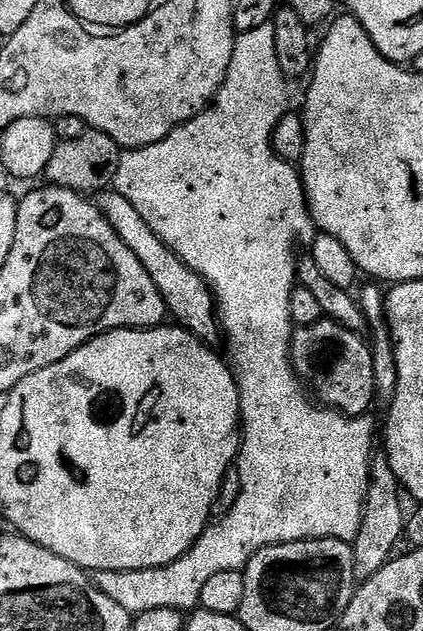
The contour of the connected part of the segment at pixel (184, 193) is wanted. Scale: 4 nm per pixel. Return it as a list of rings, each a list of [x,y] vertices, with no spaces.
[[[273,23],[256,26],[256,30],[237,33],[234,37],[232,62],[228,66],[226,80],[211,100],[210,105],[196,118],[189,120],[187,124],[182,124],[176,130],[172,130],[172,134],[168,134],[168,138],[164,138],[152,146],[123,151],[120,166],[116,170],[113,187],[124,198],[128,198],[128,202],[132,206],[136,206],[140,218],[144,218],[144,222],[152,228],[152,233],[156,234],[156,238],[160,238],[160,242],[164,242],[197,276],[202,277],[211,292],[214,293],[220,332],[224,340],[226,336],[226,348],[230,351],[228,363],[234,369],[234,378],[238,382],[240,410],[242,411],[240,447],[236,461],[236,467],[240,474],[240,498],[236,498],[236,506],[232,506],[232,510],[228,514],[224,514],[224,518],[207,524],[197,542],[169,566],[149,568],[148,570],[104,570],[93,573],[94,585],[104,594],[108,594],[108,598],[112,598],[112,602],[116,602],[116,606],[124,606],[124,610],[131,614],[148,610],[176,610],[183,614],[189,614],[199,607],[200,590],[204,590],[204,582],[208,582],[208,578],[212,578],[212,574],[224,574],[224,570],[242,572],[246,563],[254,555],[273,544],[287,544],[297,540],[329,540],[335,534],[346,534],[342,532],[353,534],[357,532],[362,521],[362,505],[366,503],[366,491],[370,489],[370,462],[376,451],[374,424],[370,421],[371,417],[369,415],[344,416],[341,412],[319,406],[308,395],[302,381],[295,376],[294,366],[290,362],[292,321],[288,314],[288,302],[292,290],[296,287],[298,275],[298,260],[296,255],[294,256],[294,247],[298,244],[298,236],[308,235],[307,237],[309,237],[315,231],[315,227],[310,218],[310,210],[306,207],[306,191],[302,185],[299,169],[293,164],[284,162],[274,152],[274,131],[288,111],[286,87],[288,84],[280,70],[280,62],[276,62],[276,30]]]

